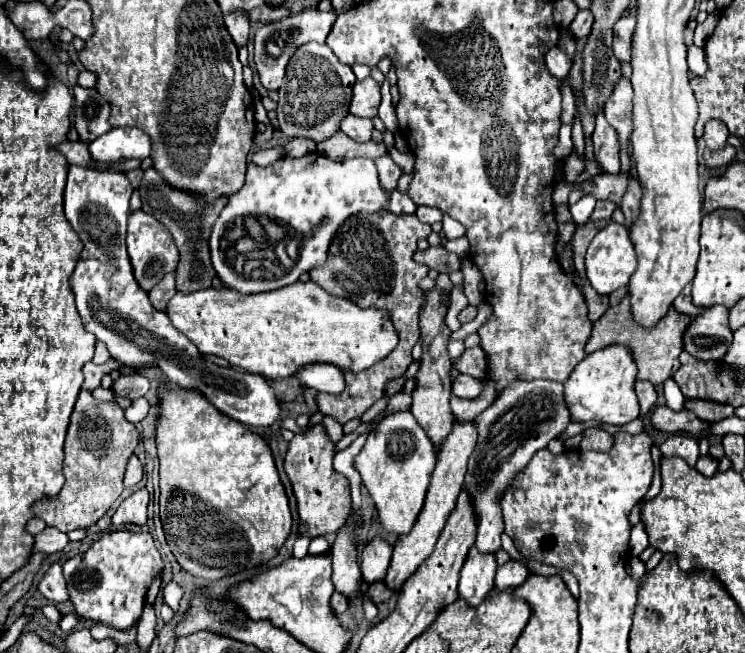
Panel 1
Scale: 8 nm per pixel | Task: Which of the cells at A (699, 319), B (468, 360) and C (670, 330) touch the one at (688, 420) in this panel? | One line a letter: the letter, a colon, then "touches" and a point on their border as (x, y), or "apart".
A: apart
B: apart
C: apart

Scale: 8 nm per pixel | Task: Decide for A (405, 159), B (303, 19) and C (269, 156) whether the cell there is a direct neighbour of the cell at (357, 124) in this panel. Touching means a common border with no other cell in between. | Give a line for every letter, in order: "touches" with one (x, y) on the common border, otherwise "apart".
A: apart
B: apart
C: apart

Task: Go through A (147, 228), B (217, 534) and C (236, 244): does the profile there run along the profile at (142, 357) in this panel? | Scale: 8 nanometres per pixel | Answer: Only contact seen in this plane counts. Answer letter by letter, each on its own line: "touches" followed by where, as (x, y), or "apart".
A: touches (129, 259)
B: touches (209, 402)
C: apart

